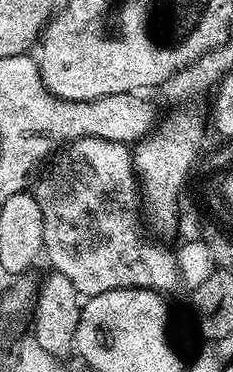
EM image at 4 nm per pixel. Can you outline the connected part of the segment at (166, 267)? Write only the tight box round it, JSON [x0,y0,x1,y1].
[32,136,180,299]

